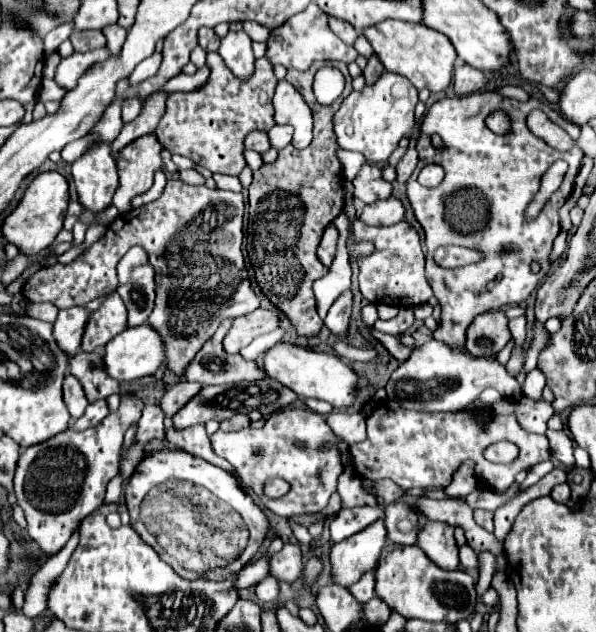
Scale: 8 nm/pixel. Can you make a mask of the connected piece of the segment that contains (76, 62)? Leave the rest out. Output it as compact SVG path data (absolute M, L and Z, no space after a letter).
M107 48L101 50L93 50L93 52L85 52L85 54L71 54L69 58L61 58L57 72L55 72L55 82L57 84L75 84L79 76L85 74L85 70L95 64L101 62L109 56Z

